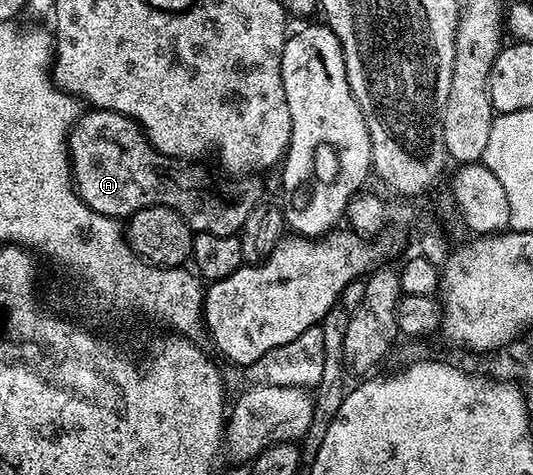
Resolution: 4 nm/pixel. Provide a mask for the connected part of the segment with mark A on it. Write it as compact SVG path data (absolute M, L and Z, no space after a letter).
M85 109L68 134L68 156L72 159L72 181L76 195L90 208L94 208L94 212L102 212L117 220L127 219L142 208L165 206L178 211L194 232L214 236L236 236L239 235L242 224L246 224L246 216L250 216L250 212L261 201L262 182L259 177L244 176L239 180L228 180L232 182L224 182L219 186L215 176L207 174L200 167L203 165L189 164L187 161L159 154L148 143L140 125L134 119L118 112Z

